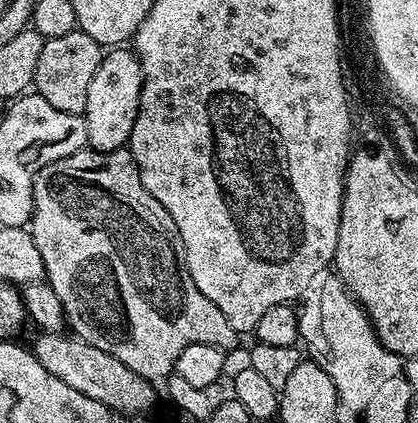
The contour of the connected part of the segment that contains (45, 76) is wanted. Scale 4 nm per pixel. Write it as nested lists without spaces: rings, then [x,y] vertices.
[[[80,29],[69,32],[69,36],[48,38],[41,48],[41,56],[37,59],[37,72],[33,83],[34,93],[39,94],[53,108],[70,114],[82,114],[85,108],[85,99],[89,96],[89,84],[97,68],[101,64],[105,50]]]

